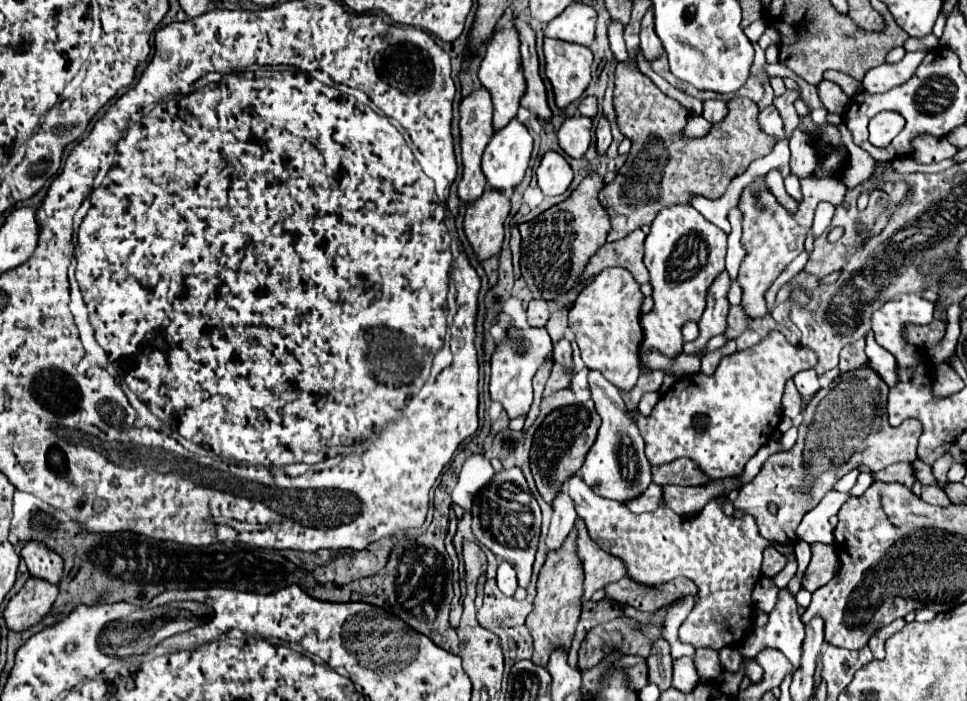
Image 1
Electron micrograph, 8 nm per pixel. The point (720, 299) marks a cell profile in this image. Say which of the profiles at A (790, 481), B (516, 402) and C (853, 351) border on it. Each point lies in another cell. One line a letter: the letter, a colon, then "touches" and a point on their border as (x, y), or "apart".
A: apart
B: apart
C: apart

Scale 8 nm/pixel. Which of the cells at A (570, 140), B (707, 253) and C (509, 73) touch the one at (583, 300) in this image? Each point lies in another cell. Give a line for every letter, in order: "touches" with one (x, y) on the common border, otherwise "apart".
A: apart
B: touches (643, 332)
C: apart

